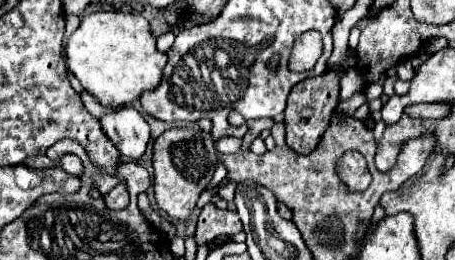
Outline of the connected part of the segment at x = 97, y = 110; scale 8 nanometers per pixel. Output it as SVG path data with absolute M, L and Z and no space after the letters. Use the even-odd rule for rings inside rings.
M83 92L81 100L83 100L85 108L89 110L89 114L93 114L95 118L101 118L103 114L109 114L109 112L113 112L113 110L115 110L115 108L103 108L103 106L101 106L95 98L91 98L91 94L87 94L87 92Z

